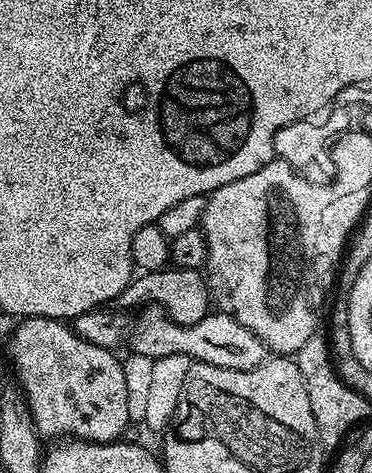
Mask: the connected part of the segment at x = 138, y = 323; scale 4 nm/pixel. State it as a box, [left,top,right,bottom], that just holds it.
[127,304,267,370]

